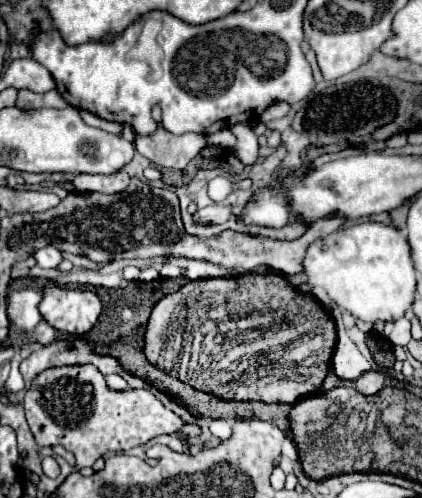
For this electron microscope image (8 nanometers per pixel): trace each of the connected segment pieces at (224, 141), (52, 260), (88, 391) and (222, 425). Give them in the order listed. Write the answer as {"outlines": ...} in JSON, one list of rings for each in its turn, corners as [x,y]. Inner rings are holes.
{"outlines":[[[[225,129],[225,131],[217,131],[217,133],[209,135],[207,143],[209,145],[219,145],[219,147],[225,147],[225,149],[233,149],[235,147],[235,137],[231,135],[229,129]]],[[[43,247],[35,253],[35,259],[39,263],[39,267],[43,269],[55,269],[61,261],[63,261],[63,253],[55,247]]],[[[63,365],[63,367],[51,367],[51,369],[41,371],[25,393],[25,417],[37,445],[39,447],[63,445],[67,451],[75,455],[77,469],[93,467],[93,463],[107,453],[119,453],[119,451],[129,451],[131,447],[141,447],[157,435],[165,435],[165,433],[181,433],[181,435],[191,435],[191,437],[201,435],[199,425],[183,421],[179,415],[167,409],[151,391],[109,389],[105,383],[105,375],[95,365]]],[[[213,421],[211,423],[211,433],[215,435],[215,437],[219,437],[219,439],[227,439],[227,437],[231,437],[231,427],[225,423],[225,421]]]]}

